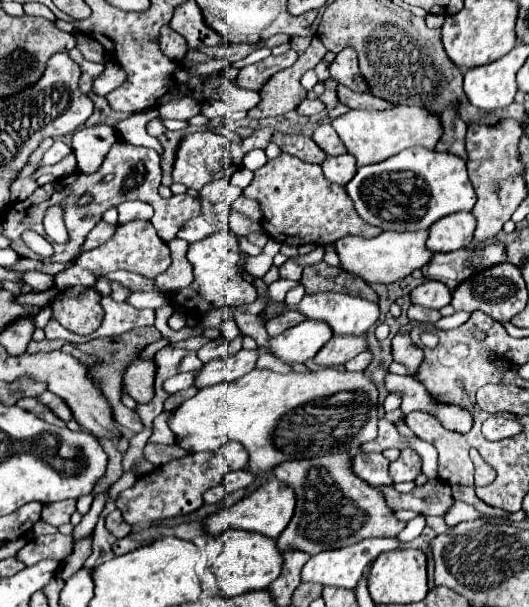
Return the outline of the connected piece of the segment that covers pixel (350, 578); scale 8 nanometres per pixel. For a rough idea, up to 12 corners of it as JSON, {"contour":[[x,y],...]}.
{"contour":[[365,539],[321,551],[301,583],[355,589],[367,565],[401,541]]}

